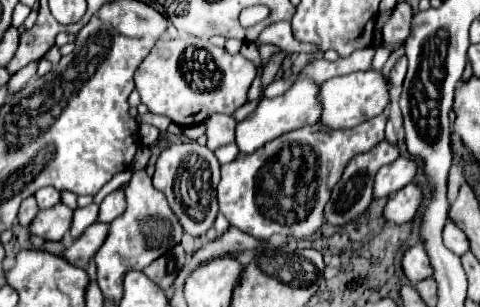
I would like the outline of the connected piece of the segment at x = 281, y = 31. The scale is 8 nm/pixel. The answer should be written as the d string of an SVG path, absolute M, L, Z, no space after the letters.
M274 22L274 26L269 26L260 34L260 42L274 44L285 50L287 53L314 53L318 47L311 43L302 43L295 40L288 22Z

